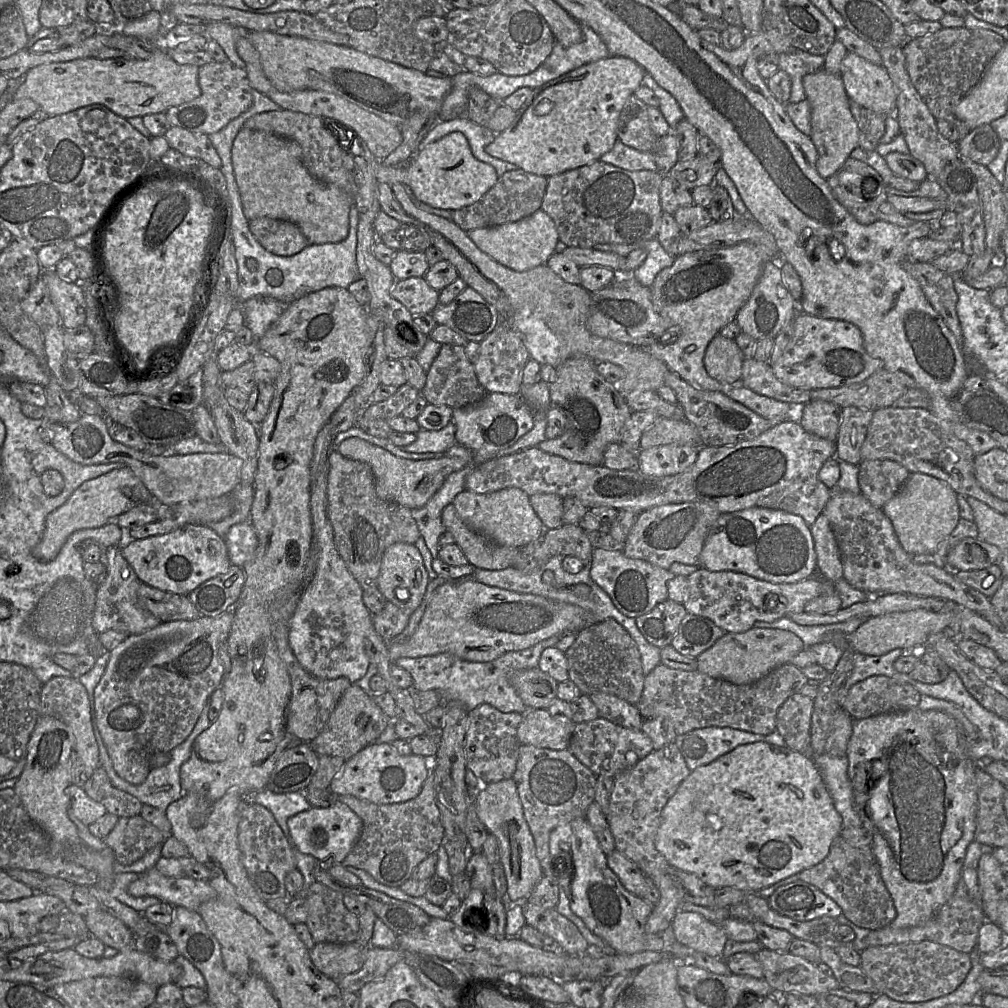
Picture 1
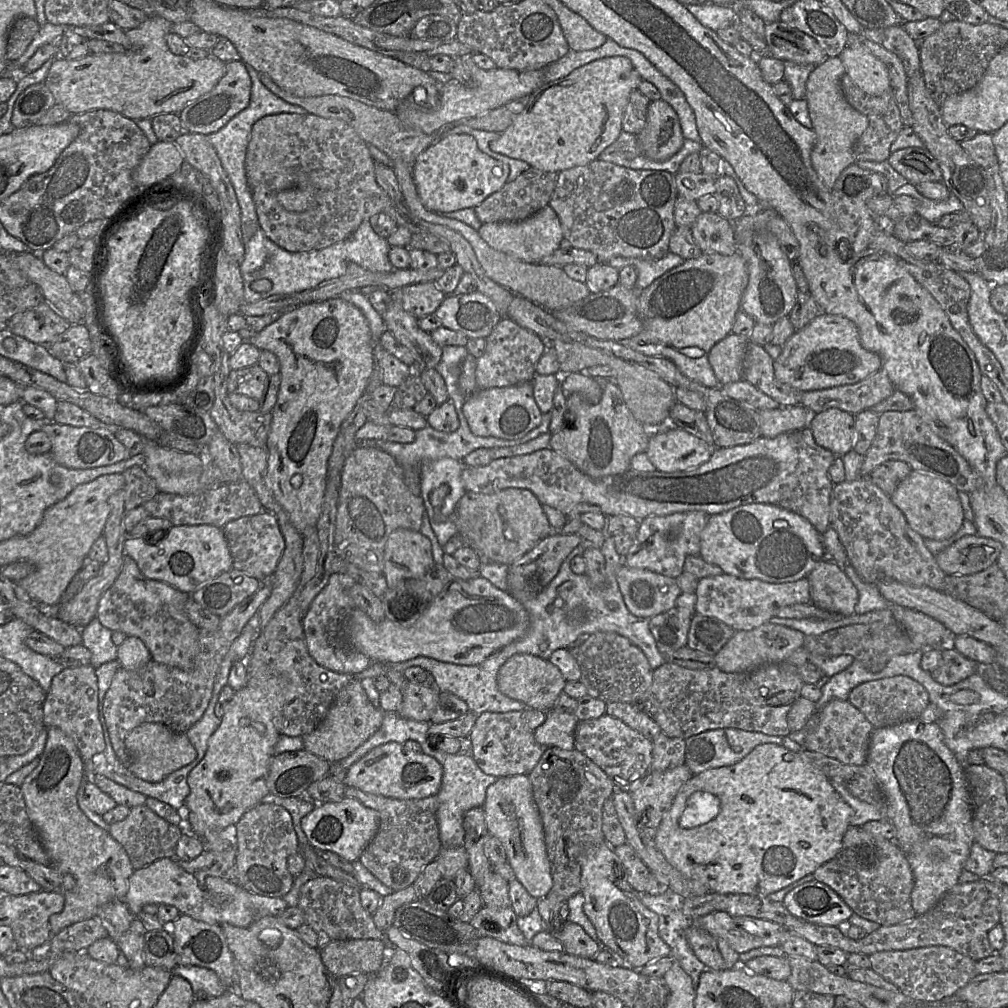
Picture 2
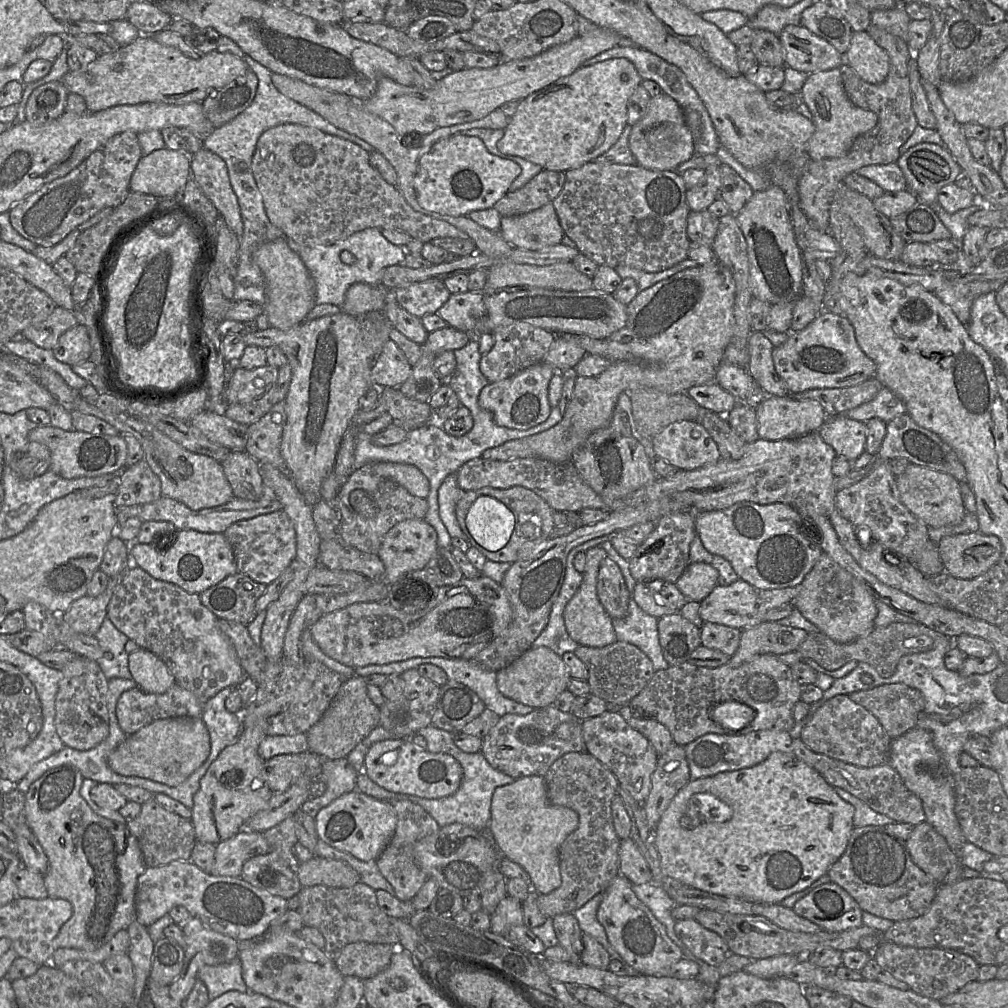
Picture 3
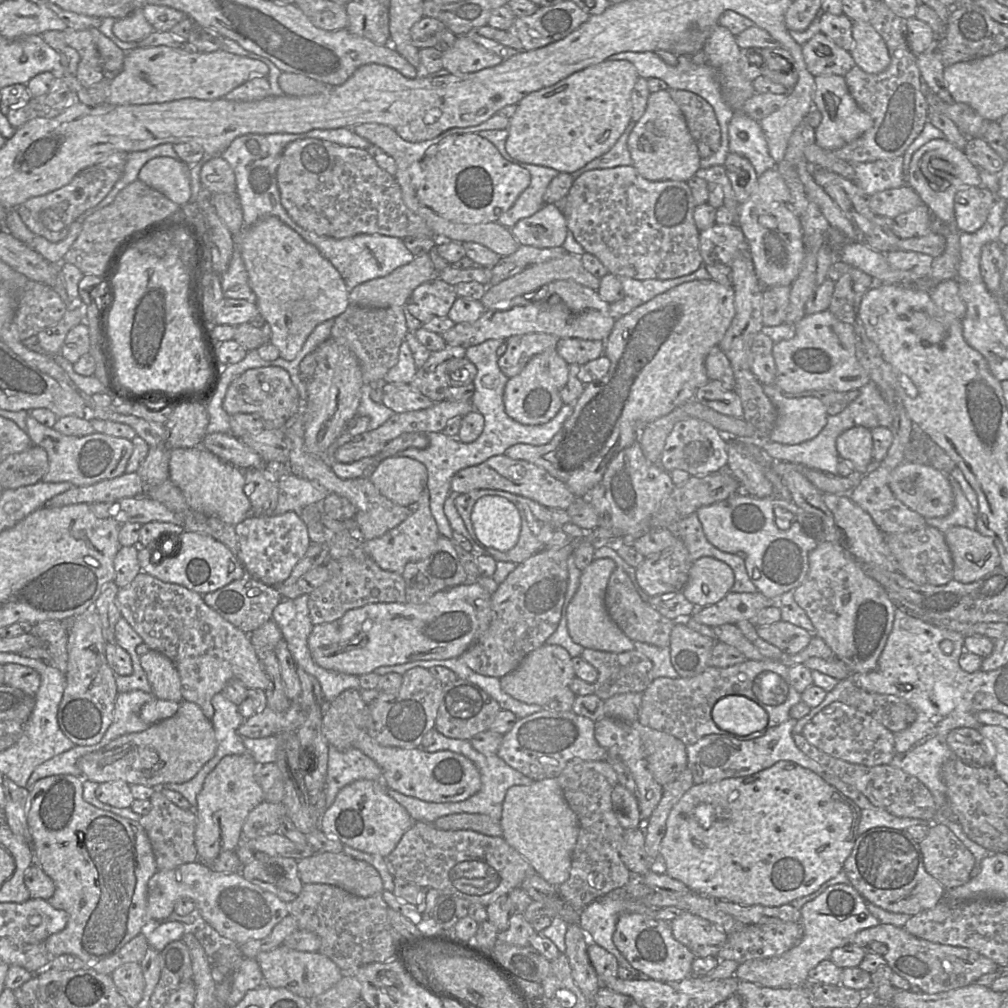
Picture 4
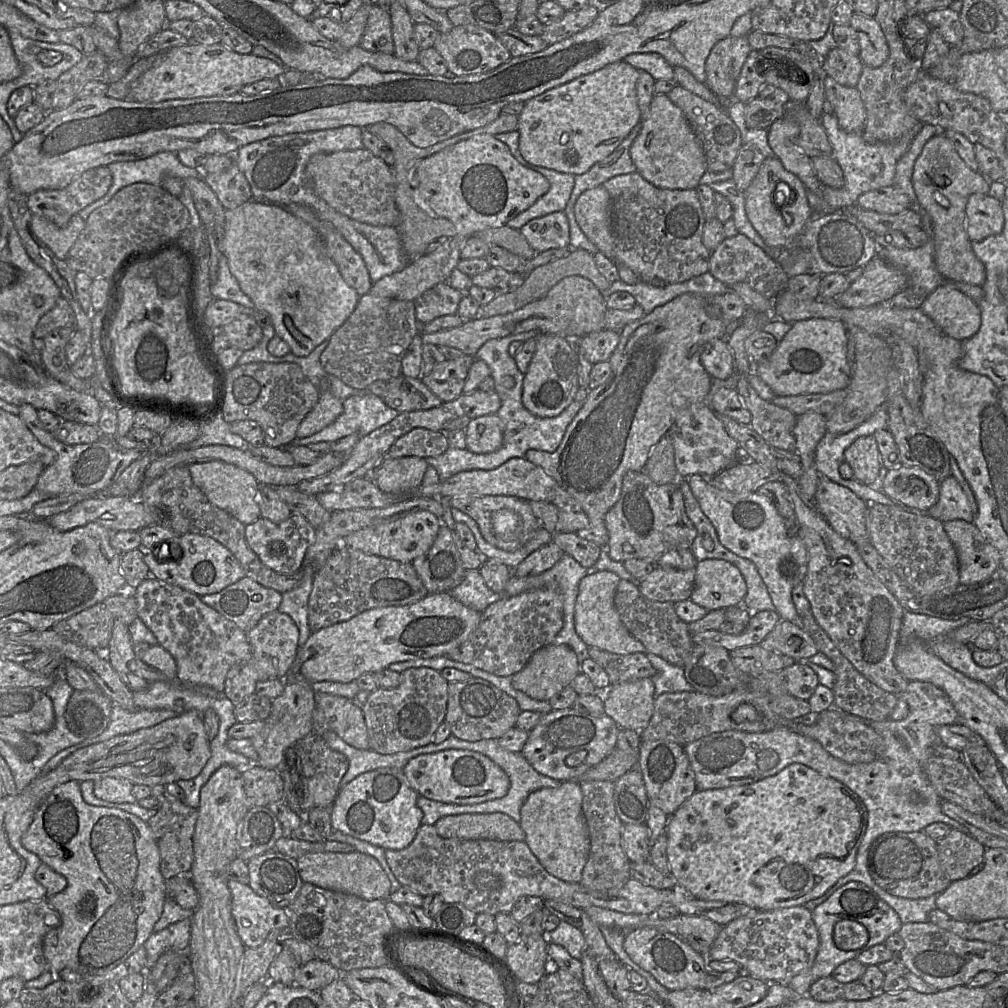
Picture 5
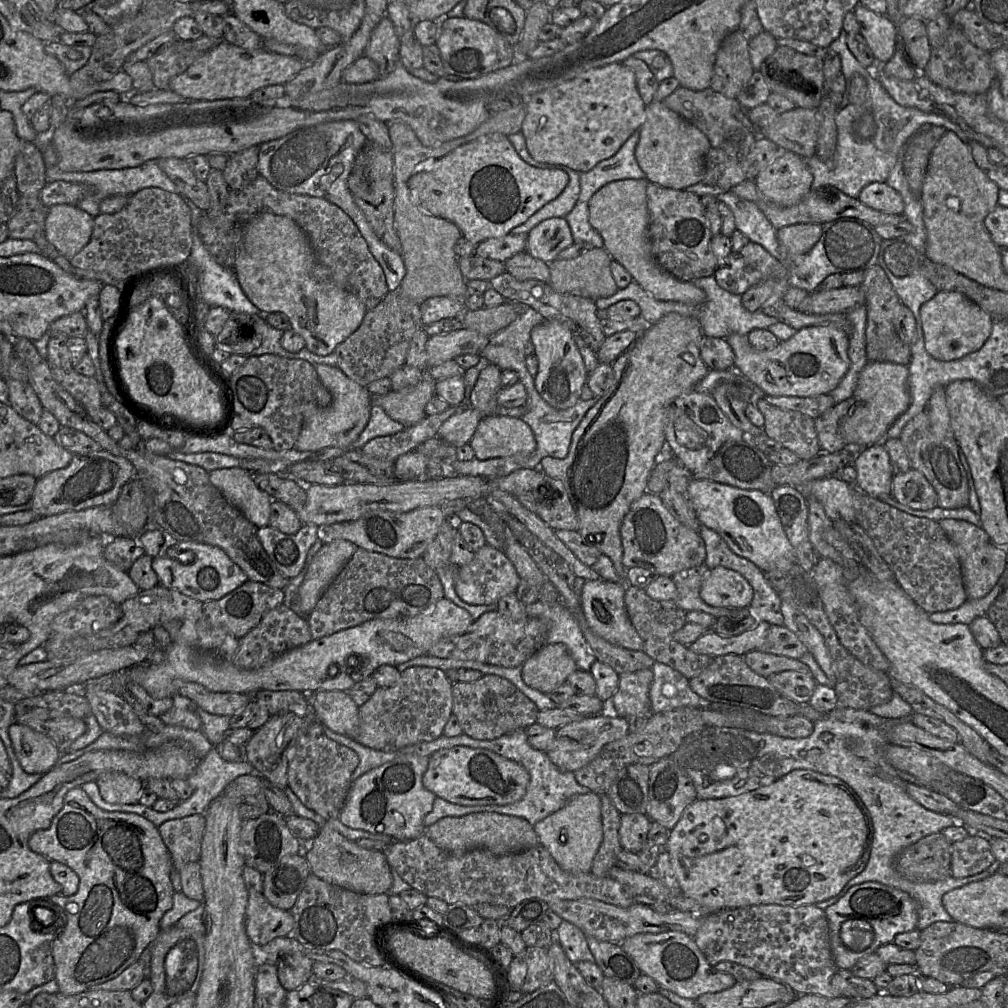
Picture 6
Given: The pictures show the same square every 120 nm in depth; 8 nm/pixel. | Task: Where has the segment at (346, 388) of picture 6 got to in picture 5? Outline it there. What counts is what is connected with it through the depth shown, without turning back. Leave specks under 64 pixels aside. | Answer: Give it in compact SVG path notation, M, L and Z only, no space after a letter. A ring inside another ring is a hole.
M328 388L321 390L318 402L301 421L297 429L297 438L317 433L335 421L342 411L343 400L334 396Z

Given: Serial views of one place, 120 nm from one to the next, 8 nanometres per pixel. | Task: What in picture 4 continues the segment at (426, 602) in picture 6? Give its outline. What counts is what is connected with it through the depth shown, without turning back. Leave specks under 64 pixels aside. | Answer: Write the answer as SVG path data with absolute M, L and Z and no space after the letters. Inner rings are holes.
M370 557L328 559L325 563L330 576L310 593L308 607L313 625L333 622L347 611L372 603L405 603L405 581L401 574L381 569Z

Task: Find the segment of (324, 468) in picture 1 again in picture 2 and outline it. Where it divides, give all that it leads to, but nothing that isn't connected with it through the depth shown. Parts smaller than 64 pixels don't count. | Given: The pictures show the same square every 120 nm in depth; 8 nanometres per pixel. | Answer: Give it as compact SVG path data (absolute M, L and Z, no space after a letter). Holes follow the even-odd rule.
M332 573L302 619L310 655L320 666L338 673L357 674L372 663L370 658L357 651L348 641L348 619L356 608L349 590L355 583L348 575Z

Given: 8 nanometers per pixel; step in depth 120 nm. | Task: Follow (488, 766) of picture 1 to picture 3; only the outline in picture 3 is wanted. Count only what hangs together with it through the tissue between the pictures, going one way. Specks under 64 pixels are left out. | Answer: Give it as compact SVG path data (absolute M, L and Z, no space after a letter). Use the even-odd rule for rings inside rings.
M554 706L536 708L529 714L505 714L498 723L482 738L480 751L496 770L515 779L547 773L549 767L562 755L569 752L586 752L582 735L581 720L571 712L563 712ZM563 722L576 723L570 739L558 738L554 731Z

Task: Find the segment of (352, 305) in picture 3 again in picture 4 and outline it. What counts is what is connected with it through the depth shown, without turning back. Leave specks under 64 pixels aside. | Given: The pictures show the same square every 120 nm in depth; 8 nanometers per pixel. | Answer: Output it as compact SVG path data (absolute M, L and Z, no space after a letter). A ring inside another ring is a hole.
M430 254L418 255L384 277L355 286L349 291L349 302L363 307L405 307L413 290L433 279L437 279L437 269Z

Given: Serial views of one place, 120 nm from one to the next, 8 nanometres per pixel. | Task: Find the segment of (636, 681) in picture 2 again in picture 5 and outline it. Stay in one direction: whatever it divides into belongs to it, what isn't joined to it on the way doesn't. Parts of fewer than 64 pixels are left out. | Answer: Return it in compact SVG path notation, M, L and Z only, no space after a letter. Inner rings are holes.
M588 647L589 658L601 666L609 677L610 687L642 678L652 678L656 670L644 653L620 655L597 647Z

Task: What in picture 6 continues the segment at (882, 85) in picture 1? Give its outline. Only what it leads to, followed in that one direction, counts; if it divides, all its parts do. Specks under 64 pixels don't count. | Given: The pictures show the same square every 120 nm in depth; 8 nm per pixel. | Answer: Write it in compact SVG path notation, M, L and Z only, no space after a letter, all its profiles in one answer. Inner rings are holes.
M861 4L854 9L859 33L871 49L877 64L886 64L894 55L898 42L898 24L888 16L877 14Z

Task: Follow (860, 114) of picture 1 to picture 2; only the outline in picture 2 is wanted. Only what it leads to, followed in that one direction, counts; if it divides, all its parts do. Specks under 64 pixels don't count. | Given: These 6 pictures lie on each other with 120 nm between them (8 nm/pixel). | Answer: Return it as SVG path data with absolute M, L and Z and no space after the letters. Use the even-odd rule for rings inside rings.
M845 74L841 79L841 89L846 101L855 110L865 115L869 122L866 131L861 135L856 143L856 161L863 160L882 162L888 160L891 154L891 144L895 141L901 130L904 128L892 88L881 96L871 96L863 92L851 80L851 78Z

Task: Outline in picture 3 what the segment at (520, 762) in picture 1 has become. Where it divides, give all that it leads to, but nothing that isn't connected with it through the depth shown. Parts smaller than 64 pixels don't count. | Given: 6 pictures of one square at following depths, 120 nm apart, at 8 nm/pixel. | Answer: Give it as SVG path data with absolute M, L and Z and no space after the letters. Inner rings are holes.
M569 752L553 762L544 775L548 801L577 812L578 827L559 847L561 885L548 894L539 894L537 906L546 917L573 913L598 893L604 892L619 875L618 837L612 819L611 801L617 793L616 776L588 752Z

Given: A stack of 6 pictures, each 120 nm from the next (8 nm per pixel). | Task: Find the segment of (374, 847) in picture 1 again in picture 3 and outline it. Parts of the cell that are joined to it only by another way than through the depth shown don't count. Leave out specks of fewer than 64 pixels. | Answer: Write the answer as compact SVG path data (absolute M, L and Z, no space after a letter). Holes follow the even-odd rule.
M382 800L390 804L397 817L395 833L387 847L376 859L384 878L394 889L394 895L402 902L410 902L427 879L427 875L416 863L414 847L421 839L436 833L440 826L420 805L410 800Z

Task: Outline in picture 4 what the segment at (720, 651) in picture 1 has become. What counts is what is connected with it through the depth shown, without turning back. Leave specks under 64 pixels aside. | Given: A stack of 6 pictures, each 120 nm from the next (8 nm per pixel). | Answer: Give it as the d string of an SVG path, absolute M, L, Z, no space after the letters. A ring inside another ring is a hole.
M782 620L769 626L759 626L756 633L761 639L788 655L802 651L812 638L807 630Z

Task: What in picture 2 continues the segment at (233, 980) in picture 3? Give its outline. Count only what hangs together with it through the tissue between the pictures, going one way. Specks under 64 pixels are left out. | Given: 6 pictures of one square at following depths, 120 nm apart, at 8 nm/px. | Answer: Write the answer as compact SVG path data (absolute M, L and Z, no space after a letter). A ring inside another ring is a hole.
M178 964L171 972L172 975L181 976L187 980L195 996L203 990L208 998L215 998L228 989L213 970L205 967Z

